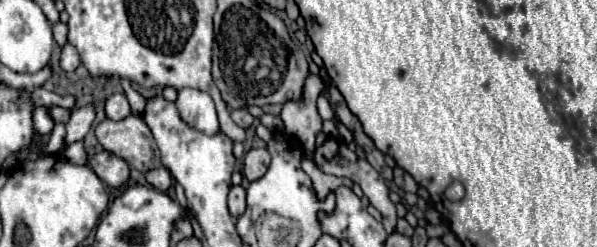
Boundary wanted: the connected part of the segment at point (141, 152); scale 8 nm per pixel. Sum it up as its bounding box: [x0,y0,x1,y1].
[96,114,160,172]

